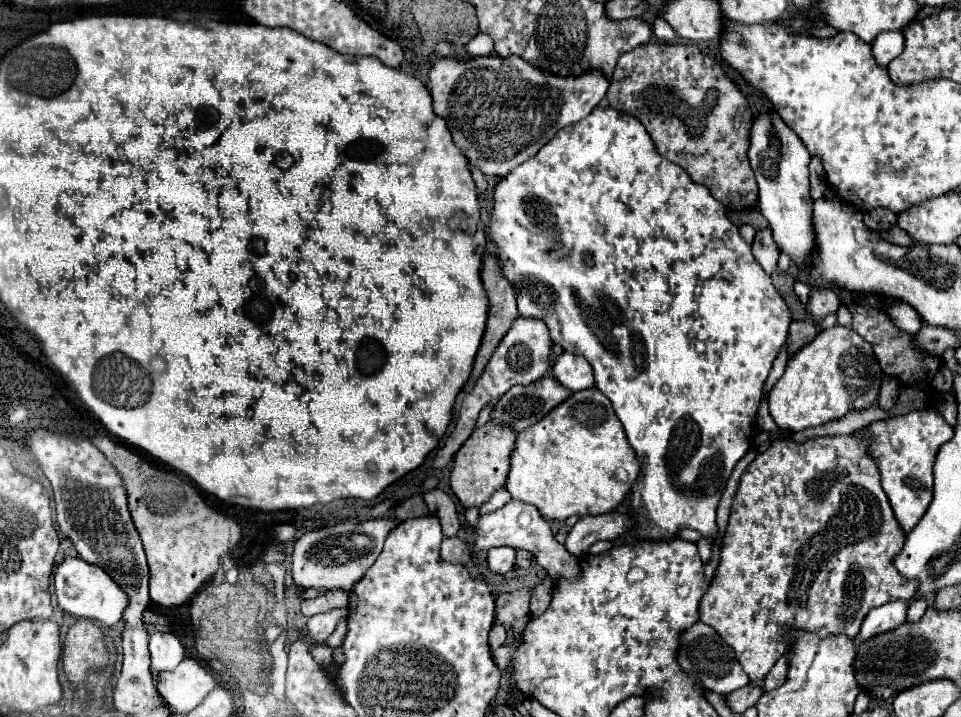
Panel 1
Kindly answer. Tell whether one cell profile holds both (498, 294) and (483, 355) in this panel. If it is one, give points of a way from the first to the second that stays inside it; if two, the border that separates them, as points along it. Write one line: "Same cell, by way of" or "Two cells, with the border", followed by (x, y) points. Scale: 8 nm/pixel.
Same cell, by way of (494, 325)

